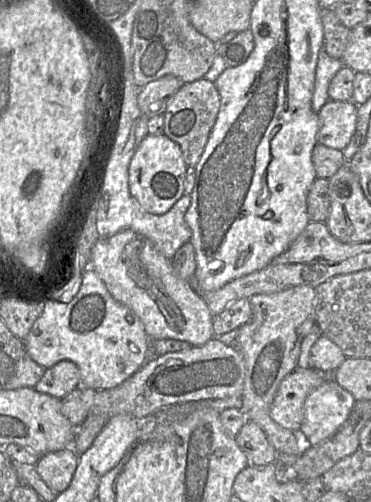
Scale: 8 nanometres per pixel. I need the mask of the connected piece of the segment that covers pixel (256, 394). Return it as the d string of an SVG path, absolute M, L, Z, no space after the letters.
M298 285L271 294L256 294L250 302L251 318L239 328L237 346L244 356L246 368L243 411L248 420L256 422L265 431L277 452L299 455L294 431L275 422L270 408L283 378L297 368L302 340L317 324L316 290L312 286Z

